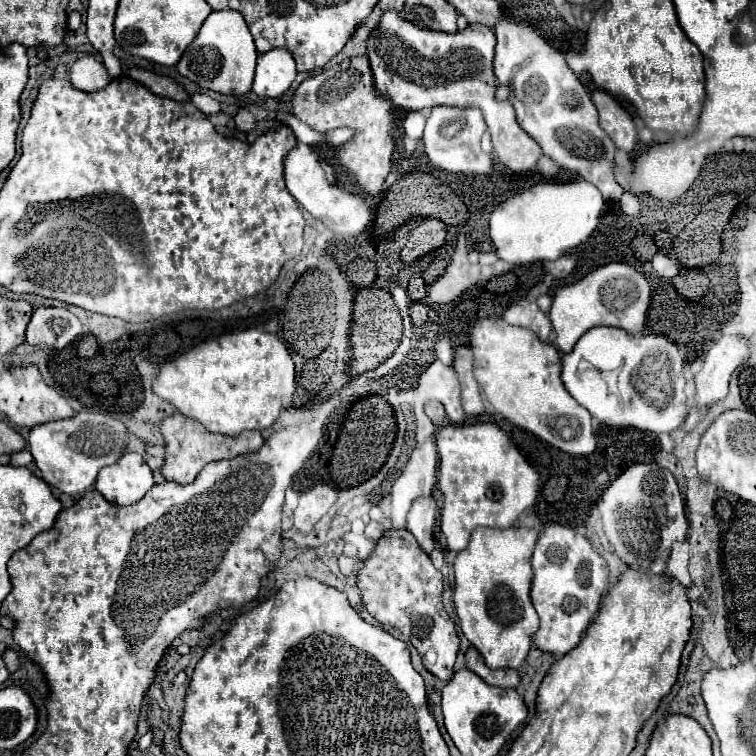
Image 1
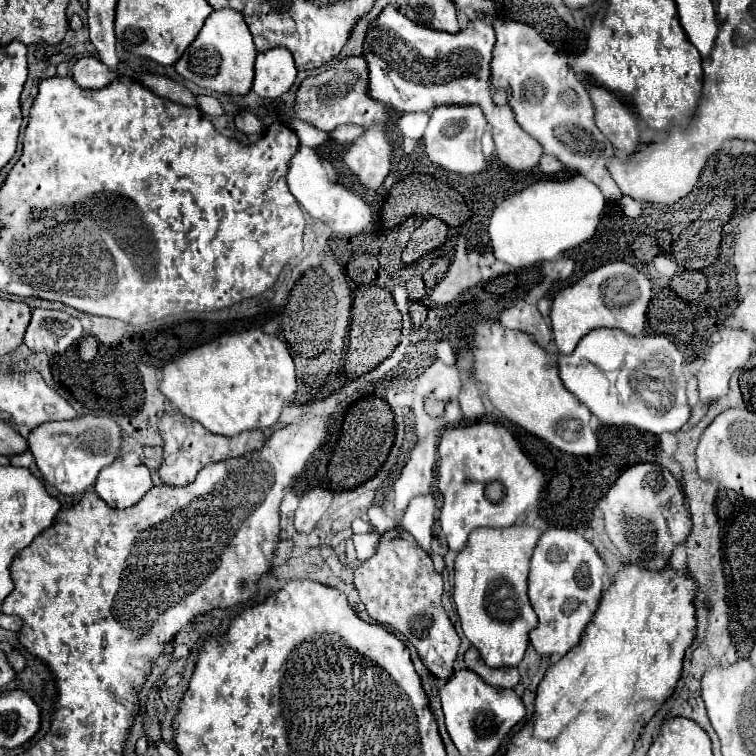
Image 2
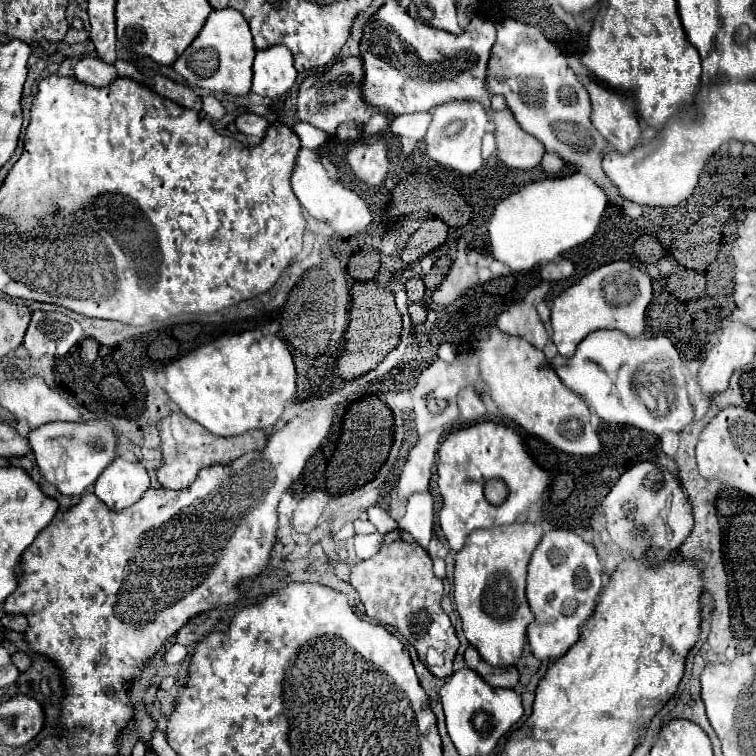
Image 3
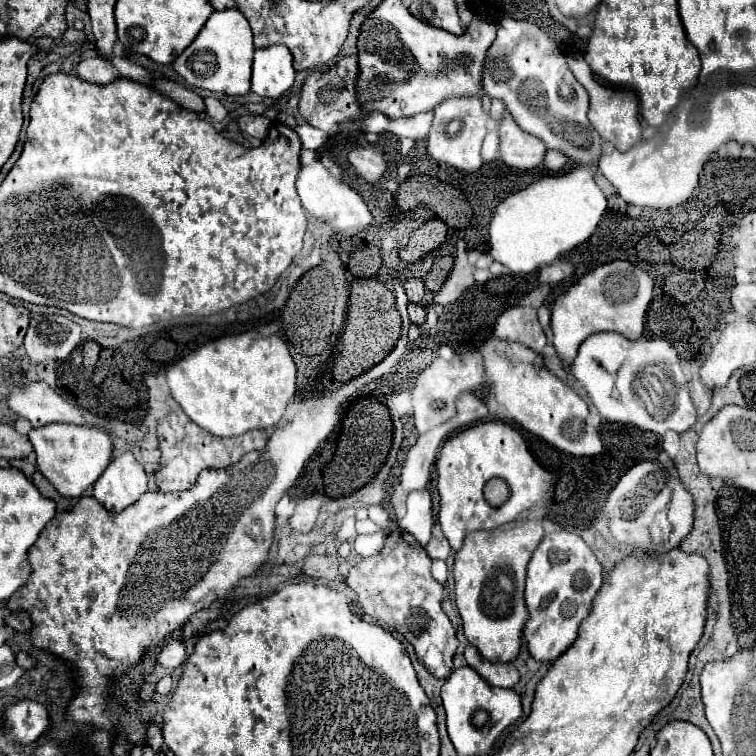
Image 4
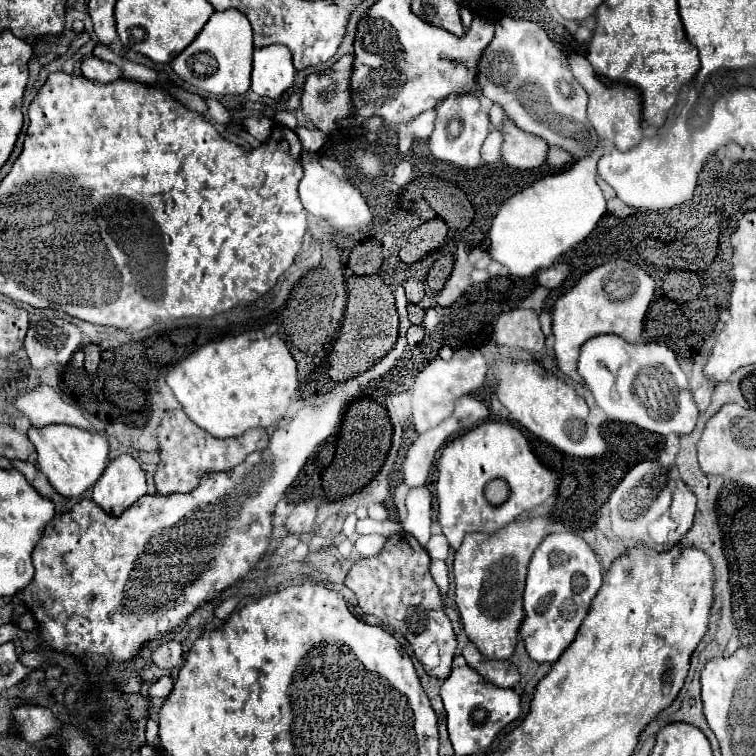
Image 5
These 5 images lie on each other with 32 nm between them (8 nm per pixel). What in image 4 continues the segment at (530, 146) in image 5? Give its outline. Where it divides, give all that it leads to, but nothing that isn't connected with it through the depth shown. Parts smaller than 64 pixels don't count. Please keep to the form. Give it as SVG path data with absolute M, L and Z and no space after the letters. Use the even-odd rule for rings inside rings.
M510 118L498 122L500 132L500 158L506 166L518 170L530 170L542 164L546 148L544 142L524 130Z

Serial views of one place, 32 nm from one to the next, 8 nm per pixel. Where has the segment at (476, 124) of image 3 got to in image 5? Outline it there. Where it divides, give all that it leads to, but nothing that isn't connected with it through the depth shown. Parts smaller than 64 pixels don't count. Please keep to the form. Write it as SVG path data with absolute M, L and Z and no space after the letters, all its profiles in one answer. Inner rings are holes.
M450 94L440 106L438 106L438 118L436 118L436 130L430 138L430 152L444 162L452 162L460 168L478 168L480 166L480 146L484 138L490 132L490 120L488 114L482 112L480 100L476 94Z

